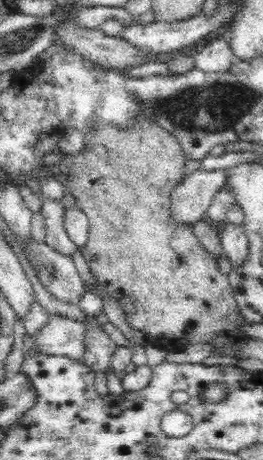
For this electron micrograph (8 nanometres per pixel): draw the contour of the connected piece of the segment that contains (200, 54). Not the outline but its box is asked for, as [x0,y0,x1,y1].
[193,34,234,71]

